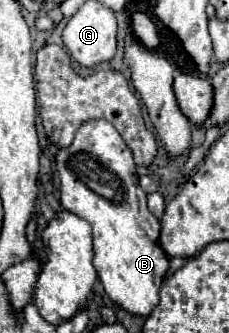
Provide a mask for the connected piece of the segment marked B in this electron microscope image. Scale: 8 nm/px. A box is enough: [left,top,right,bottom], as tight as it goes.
[56,121,170,317]

